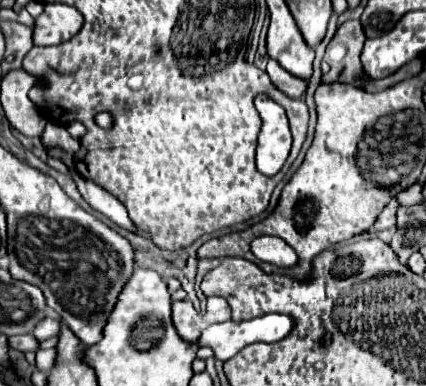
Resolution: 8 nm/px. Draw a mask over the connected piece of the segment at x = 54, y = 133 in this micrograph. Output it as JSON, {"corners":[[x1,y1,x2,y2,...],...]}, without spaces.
{"corners":[[48,121,46,129,44,129,42,145,44,147,62,147,64,151,70,151,70,153,76,153,80,147,80,143,66,131,64,125,52,123,52,121]]}

